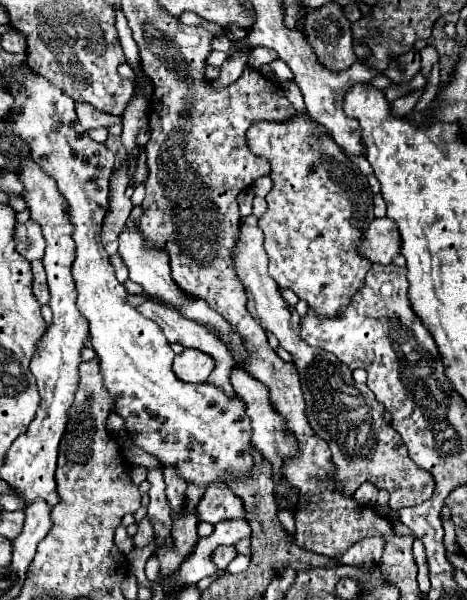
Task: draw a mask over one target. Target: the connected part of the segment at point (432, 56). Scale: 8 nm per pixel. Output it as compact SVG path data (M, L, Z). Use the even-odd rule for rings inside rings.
M426 46L426 48L422 48L422 50L420 50L420 60L422 60L420 74L422 74L424 78L428 78L432 66L438 62L438 52L436 52L436 48L434 48L434 46Z

